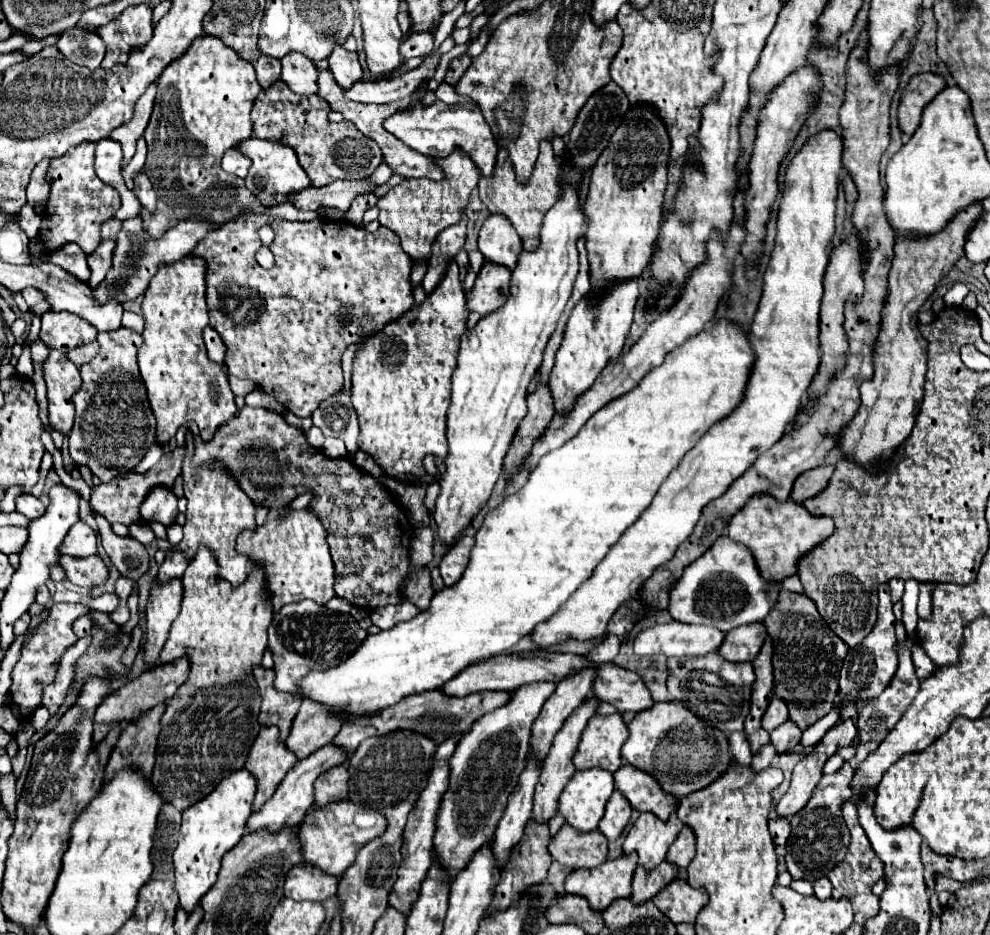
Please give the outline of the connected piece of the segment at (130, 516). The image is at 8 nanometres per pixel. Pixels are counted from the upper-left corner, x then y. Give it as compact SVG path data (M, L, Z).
M165 453L163 459L163 469L151 469L147 471L145 475L143 473L129 473L129 475L119 475L117 477L117 483L111 481L111 483L99 483L91 489L91 499L89 499L89 507L103 515L109 523L123 523L123 525L131 525L133 521L139 521L139 505L141 501L145 499L147 491L155 485L167 485L171 487L175 477L179 475L179 461L175 459L175 453Z

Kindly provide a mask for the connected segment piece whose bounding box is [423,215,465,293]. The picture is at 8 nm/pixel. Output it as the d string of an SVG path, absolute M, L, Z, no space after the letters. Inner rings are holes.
M465 215L461 217L459 223L443 229L435 239L435 245L429 257L429 267L423 277L423 287L427 293L431 293L437 287L437 283L441 281L441 275L445 273L449 257L455 257L463 249L463 243L465 243Z

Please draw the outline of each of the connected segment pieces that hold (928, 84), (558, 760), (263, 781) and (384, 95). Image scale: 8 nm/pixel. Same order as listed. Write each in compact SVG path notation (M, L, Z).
M919 73L911 77L907 87L901 93L901 103L897 107L899 129L905 135L913 135L921 121L923 107L945 87L943 77L935 73Z
M591 697L591 699L585 699L583 705L579 705L569 717L567 717L567 723L563 723L561 731L555 735L553 739L553 745L549 749L549 755L545 757L543 761L543 767L541 767L541 777L539 777L539 783L535 787L535 807L533 807L533 819L537 821L549 821L555 811L557 811L557 799L563 791L563 787L569 783L569 779L573 777L573 773L577 771L575 765L573 765L573 755L575 755L575 749L579 745L579 737L587 725L587 719L591 719L595 713L597 713L597 707L599 707L599 699L597 697Z
M261 729L261 735L255 739L245 763L245 769L257 777L257 795L253 801L255 811L259 811L261 805L275 793L279 783L285 779L287 771L297 761L299 759L295 757L295 753L289 753L285 743L263 741L263 729Z
M447 37L445 43L439 47L439 51L433 57L423 59L421 67L417 67L417 69L413 69L413 71L409 71L401 77L387 79L387 81L375 81L375 83L357 81L355 85L351 85L351 89L343 89L343 95L347 99L361 101L361 103L389 103L389 101L395 101L395 99L403 99L407 95L411 95L423 79L433 77L435 67L439 63L439 55L447 53L453 47L455 47L453 39Z

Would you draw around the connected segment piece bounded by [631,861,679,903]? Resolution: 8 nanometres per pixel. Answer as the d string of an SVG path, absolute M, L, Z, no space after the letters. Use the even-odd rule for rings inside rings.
M663 861L663 865L657 865L655 869L651 869L651 873L647 873L647 869L635 869L631 899L635 903L651 899L669 881L673 881L677 877L677 871L679 869L675 869L675 865L671 865L669 861Z

